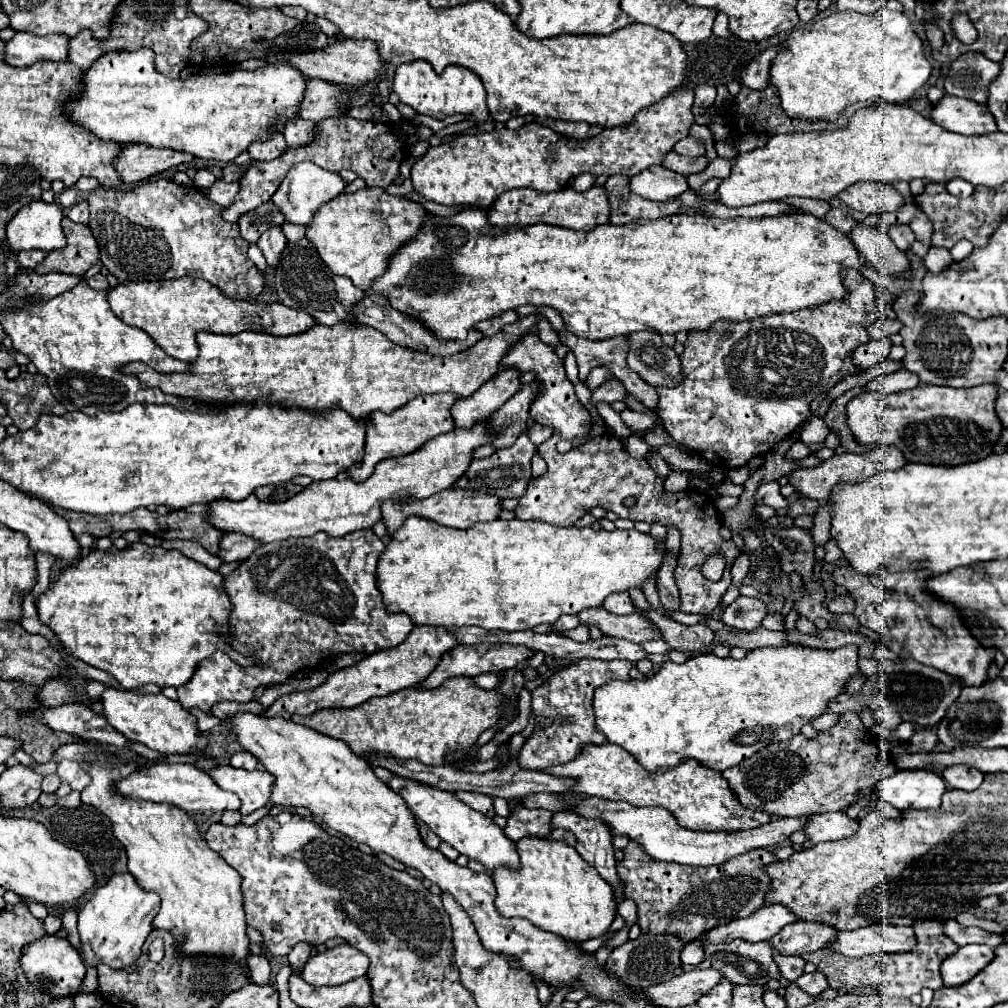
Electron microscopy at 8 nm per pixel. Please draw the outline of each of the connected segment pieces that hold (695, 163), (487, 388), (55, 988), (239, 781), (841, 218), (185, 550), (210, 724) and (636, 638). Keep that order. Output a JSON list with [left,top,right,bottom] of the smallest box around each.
[[663,153,709,175],[451,369,519,429],[21,935,85,997],[211,765,311,817],[823,207,855,233],[161,539,223,571],[190,708,221,732],[579,607,661,643]]

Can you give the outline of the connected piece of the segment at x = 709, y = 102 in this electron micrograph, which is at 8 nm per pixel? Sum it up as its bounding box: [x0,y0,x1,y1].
[694,85,717,108]

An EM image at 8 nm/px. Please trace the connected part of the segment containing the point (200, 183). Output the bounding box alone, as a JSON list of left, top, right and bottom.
[193,169,215,189]

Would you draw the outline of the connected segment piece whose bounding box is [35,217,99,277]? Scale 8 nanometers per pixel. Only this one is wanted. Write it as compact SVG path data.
M63 217L63 231L67 245L59 251L47 253L47 257L35 267L37 275L51 271L83 277L85 271L99 261L99 247L87 225L77 225L69 217Z

